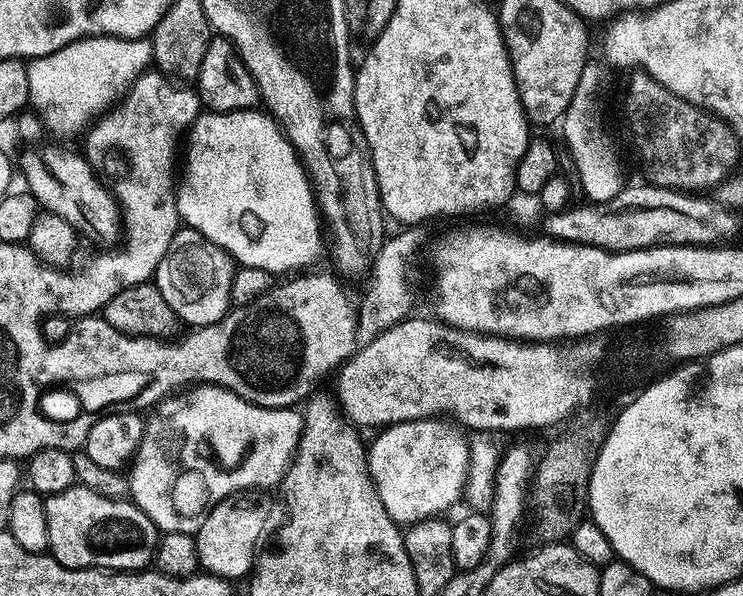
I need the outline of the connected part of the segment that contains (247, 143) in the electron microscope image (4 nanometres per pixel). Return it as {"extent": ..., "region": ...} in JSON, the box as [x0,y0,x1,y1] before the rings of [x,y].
{"extent":[176,110,322,274],"region":[[[209,110],[201,111],[200,115],[197,116],[195,122],[193,122],[192,127],[188,129],[186,133],[186,148],[188,144],[188,161],[183,161],[182,164],[182,179],[179,181],[178,187],[176,189],[176,205],[178,206],[178,210],[180,211],[181,221],[187,227],[193,228],[194,230],[198,230],[201,234],[203,234],[207,240],[210,242],[214,242],[216,245],[220,247],[220,249],[229,256],[232,257],[233,261],[237,265],[243,266],[245,268],[257,268],[258,270],[264,270],[266,272],[271,272],[273,274],[279,274],[279,272],[288,272],[284,274],[292,274],[297,270],[304,270],[307,264],[312,264],[316,259],[320,256],[320,222],[322,226],[322,212],[318,207],[318,197],[312,187],[312,181],[300,159],[299,156],[296,155],[296,149],[292,147],[292,143],[289,142],[287,136],[284,135],[283,128],[280,127],[279,123],[267,111],[264,110],[249,110],[247,112],[214,112]]]}

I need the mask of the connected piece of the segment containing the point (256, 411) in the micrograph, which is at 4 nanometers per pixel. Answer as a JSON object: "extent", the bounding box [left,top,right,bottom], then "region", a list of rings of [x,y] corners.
{"extent":[126,386,304,534],"region":[[[198,386],[195,387],[192,391],[189,391],[187,395],[189,394],[188,397],[185,398],[185,400],[172,400],[176,398],[168,398],[165,400],[168,400],[165,402],[164,405],[161,406],[160,409],[157,410],[156,413],[153,414],[152,417],[149,418],[147,417],[146,420],[146,435],[145,438],[143,439],[142,444],[140,445],[135,457],[134,461],[131,463],[130,470],[132,470],[132,477],[129,478],[127,477],[126,480],[126,488],[128,491],[128,488],[132,493],[130,493],[130,499],[133,504],[136,505],[136,507],[142,509],[142,511],[147,514],[155,523],[157,529],[161,533],[165,532],[186,532],[189,534],[194,534],[196,533],[201,526],[204,525],[204,520],[208,516],[208,511],[216,504],[222,504],[225,503],[229,498],[235,497],[232,496],[235,494],[235,492],[244,492],[247,490],[247,488],[272,488],[281,483],[283,481],[284,476],[287,475],[288,473],[288,468],[291,467],[293,460],[296,458],[296,448],[299,447],[300,445],[300,436],[302,433],[304,433],[304,418],[303,415],[299,411],[297,411],[296,408],[263,408],[262,406],[258,406],[257,404],[251,404],[250,402],[246,402],[242,397],[240,397],[238,394],[234,394],[230,390],[226,390],[225,388],[213,388],[211,386]]]}

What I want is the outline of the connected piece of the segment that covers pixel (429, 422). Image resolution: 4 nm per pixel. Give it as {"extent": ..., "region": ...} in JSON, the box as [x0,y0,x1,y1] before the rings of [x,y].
{"extent":[367,418,472,526],"region":[[[448,418],[407,420],[401,424],[389,424],[377,435],[380,437],[373,444],[367,445],[372,485],[376,487],[378,498],[382,498],[382,506],[386,506],[386,514],[390,514],[396,524],[413,526],[423,520],[443,517],[447,508],[459,502],[469,483],[469,460],[472,457],[472,448],[464,435],[465,429]]]}

